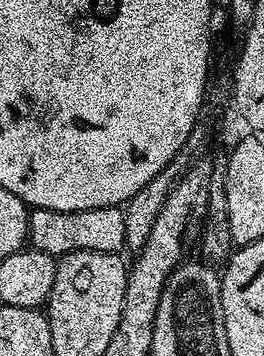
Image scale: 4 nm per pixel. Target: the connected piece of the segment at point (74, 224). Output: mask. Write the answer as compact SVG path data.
M121 206L91 208L75 212L38 210L36 208L29 211L28 241L31 243L32 249L42 250L54 256L64 256L80 250L121 254L126 249L126 236L125 211Z

